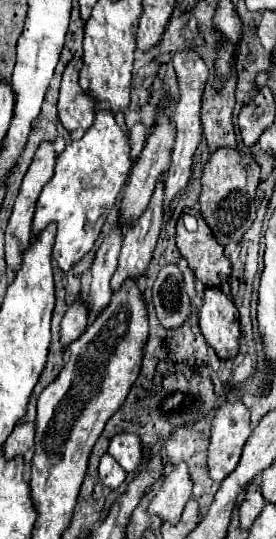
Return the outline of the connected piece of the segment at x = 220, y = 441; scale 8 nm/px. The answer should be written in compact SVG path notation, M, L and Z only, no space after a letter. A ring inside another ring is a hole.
M226 401L216 411L208 445L208 471L214 481L224 481L236 469L250 433L250 411L242 401Z

